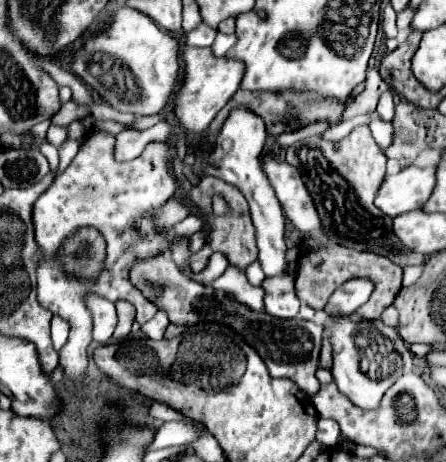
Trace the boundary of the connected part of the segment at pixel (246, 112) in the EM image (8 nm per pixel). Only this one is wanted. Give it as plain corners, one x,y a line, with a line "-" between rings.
247,106
233,108
217,136
213,150
205,156
205,162
213,164
215,170
205,168
205,174
223,178
243,192
243,196
247,198
249,208
251,208
253,226
257,230
257,248
259,248
261,268
263,268
265,276
275,276
275,274
283,274
283,270
285,270
285,250
287,250
285,238
283,238
285,216
283,216
283,210
281,210
281,204
279,204
275,192
271,190
271,184
269,184
265,172
261,170
259,156
263,152
265,140
267,140
267,132
265,132
263,120

